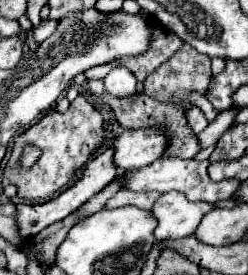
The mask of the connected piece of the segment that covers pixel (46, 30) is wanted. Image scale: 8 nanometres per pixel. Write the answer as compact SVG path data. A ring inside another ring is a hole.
M44 19L36 29L30 29L28 33L32 33L32 37L34 37L34 41L36 43L42 43L44 39L48 39L52 33L54 33L54 29L56 29L56 23L58 21L52 21L52 19Z

